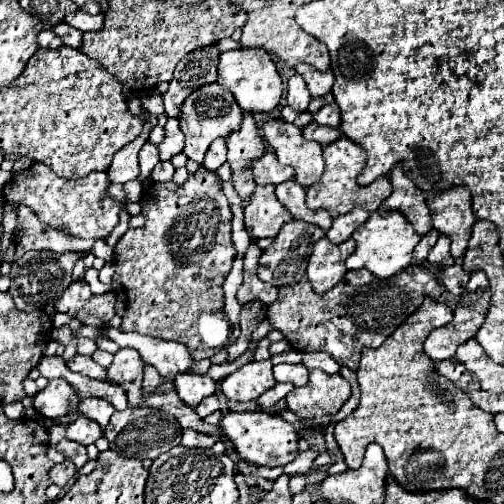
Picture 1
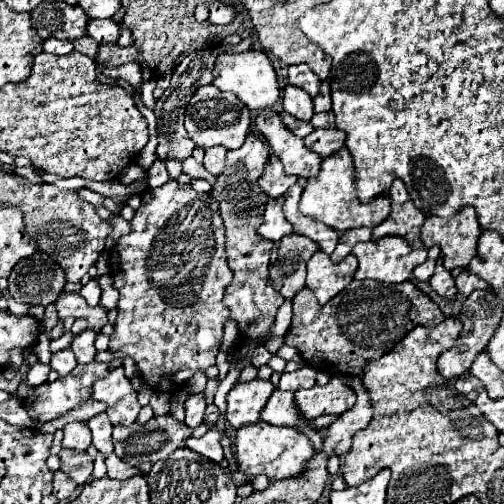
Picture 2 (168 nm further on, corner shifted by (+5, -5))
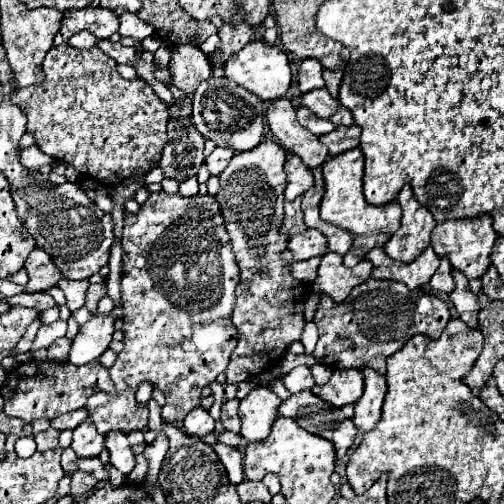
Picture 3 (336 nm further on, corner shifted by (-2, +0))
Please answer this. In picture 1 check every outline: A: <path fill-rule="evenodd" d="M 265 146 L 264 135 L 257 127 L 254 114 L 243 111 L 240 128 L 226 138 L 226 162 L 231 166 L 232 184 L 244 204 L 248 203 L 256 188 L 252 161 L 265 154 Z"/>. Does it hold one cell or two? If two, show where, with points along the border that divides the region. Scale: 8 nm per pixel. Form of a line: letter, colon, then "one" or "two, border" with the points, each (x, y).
A: one

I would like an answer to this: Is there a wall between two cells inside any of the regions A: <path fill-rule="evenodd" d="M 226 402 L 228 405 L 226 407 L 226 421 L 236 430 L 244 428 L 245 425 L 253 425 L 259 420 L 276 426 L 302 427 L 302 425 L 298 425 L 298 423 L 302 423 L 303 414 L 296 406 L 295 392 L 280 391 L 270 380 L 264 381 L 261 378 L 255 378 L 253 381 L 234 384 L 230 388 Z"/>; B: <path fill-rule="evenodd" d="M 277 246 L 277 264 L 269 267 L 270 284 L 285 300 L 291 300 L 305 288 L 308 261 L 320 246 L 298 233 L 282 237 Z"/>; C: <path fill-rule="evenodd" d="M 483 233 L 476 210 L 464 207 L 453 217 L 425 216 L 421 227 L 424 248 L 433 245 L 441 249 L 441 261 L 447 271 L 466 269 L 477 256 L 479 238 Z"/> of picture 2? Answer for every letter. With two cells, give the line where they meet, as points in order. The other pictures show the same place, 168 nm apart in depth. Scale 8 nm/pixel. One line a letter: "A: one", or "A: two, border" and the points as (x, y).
A: two, border (275, 388), (260, 412), (260, 419)
B: one
C: one

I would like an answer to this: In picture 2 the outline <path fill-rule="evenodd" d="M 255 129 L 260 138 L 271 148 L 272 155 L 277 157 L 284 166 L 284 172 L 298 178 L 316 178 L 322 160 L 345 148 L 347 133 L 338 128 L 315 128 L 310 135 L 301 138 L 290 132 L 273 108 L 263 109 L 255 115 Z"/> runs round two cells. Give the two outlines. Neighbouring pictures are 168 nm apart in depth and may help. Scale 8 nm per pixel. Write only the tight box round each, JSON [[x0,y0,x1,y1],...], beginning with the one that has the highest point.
[[255,108,322,180],[303,128,347,160]]

